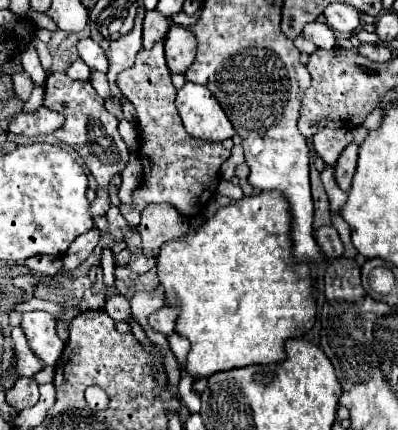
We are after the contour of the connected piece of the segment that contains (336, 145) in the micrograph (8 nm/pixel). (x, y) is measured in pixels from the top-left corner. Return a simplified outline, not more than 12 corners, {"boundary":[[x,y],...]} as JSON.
{"boundary":[[321,129],[313,147],[325,165],[335,165],[353,141],[351,129]]}

